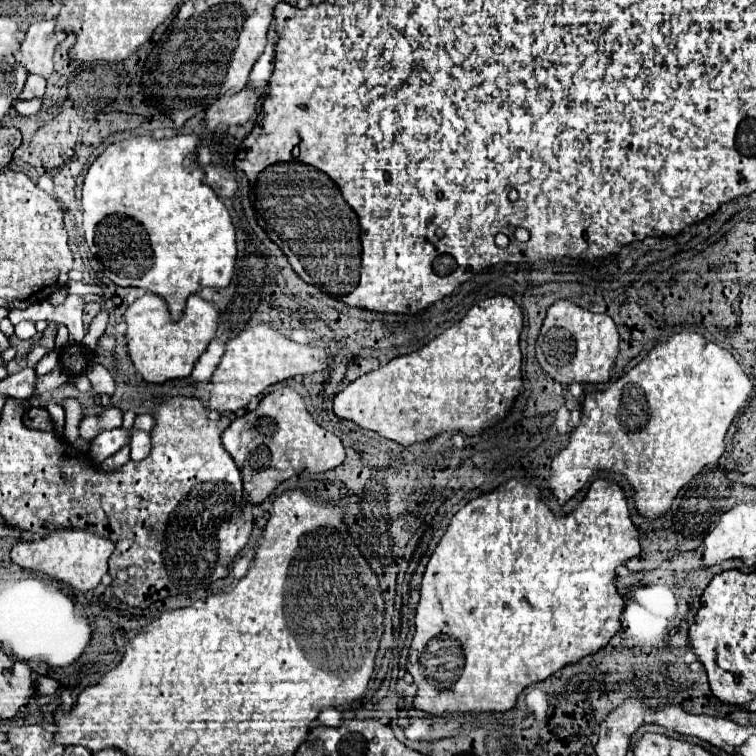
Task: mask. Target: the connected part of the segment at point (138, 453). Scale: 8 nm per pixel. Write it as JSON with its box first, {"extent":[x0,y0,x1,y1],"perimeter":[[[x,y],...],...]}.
{"extent":[131,431,151,461],"perimeter":[[[135,431],[131,435],[131,459],[141,461],[151,451],[151,437],[147,431]]]}

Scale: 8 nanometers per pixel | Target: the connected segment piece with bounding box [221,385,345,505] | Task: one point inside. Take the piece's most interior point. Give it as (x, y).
(279, 439)

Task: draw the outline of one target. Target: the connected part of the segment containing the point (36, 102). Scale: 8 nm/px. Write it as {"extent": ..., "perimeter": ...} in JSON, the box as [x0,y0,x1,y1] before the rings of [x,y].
{"extent":[14,98,42,116],"perimeter":[[[42,98],[32,100],[18,100],[14,106],[16,111],[22,116],[32,116],[36,114],[42,106]]]}

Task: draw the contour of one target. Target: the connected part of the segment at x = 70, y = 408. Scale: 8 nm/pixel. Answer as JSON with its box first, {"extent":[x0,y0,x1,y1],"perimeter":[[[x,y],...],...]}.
{"extent":[63,399,83,443],"perimeter":[[[65,399],[63,407],[65,407],[65,437],[69,443],[73,443],[79,437],[77,425],[83,417],[83,405],[77,399]]]}

